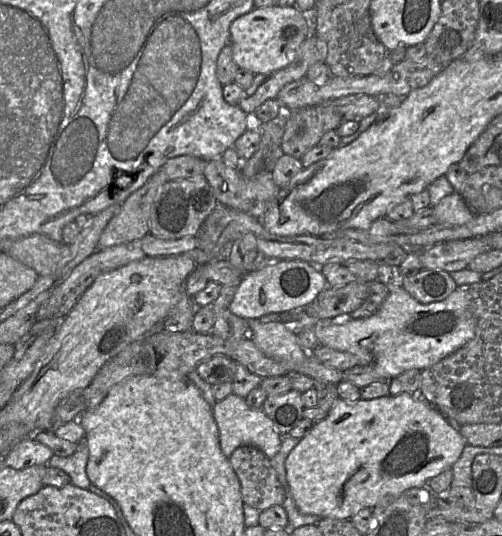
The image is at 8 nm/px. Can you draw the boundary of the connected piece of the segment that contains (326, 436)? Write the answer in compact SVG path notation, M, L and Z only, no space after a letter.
M401 393L370 400L346 402L337 398L327 416L300 439L285 461L286 479L302 514L350 520L365 508L390 504L397 496L451 469L467 445L459 427L417 393Z

